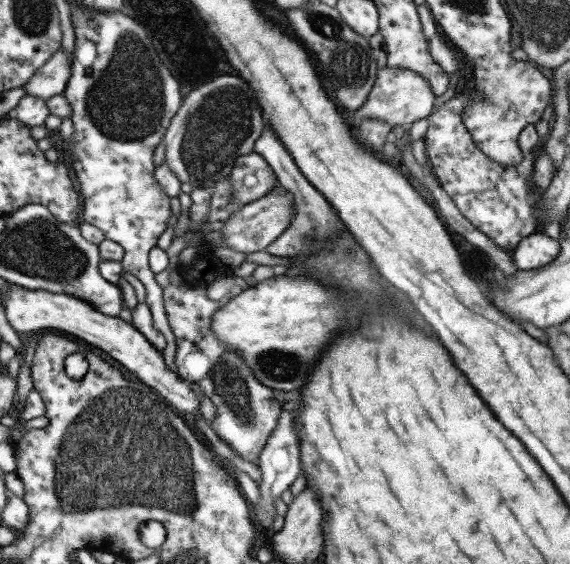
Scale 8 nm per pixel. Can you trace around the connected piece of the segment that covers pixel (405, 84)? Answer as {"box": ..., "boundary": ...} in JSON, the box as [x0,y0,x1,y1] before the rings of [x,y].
{"box":[349,66,435,129],"boundary":[[[387,66],[376,71],[376,78],[373,87],[367,93],[363,105],[353,111],[349,118],[349,125],[355,129],[361,120],[375,118],[389,126],[408,127],[415,120],[426,118],[432,110],[435,96],[427,82],[421,79],[418,74],[403,68],[387,68]]]}

